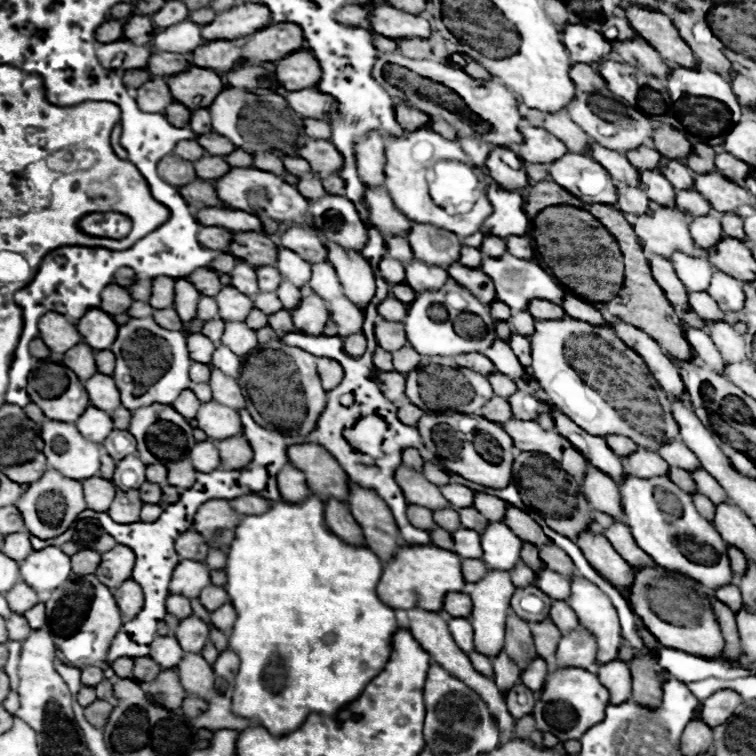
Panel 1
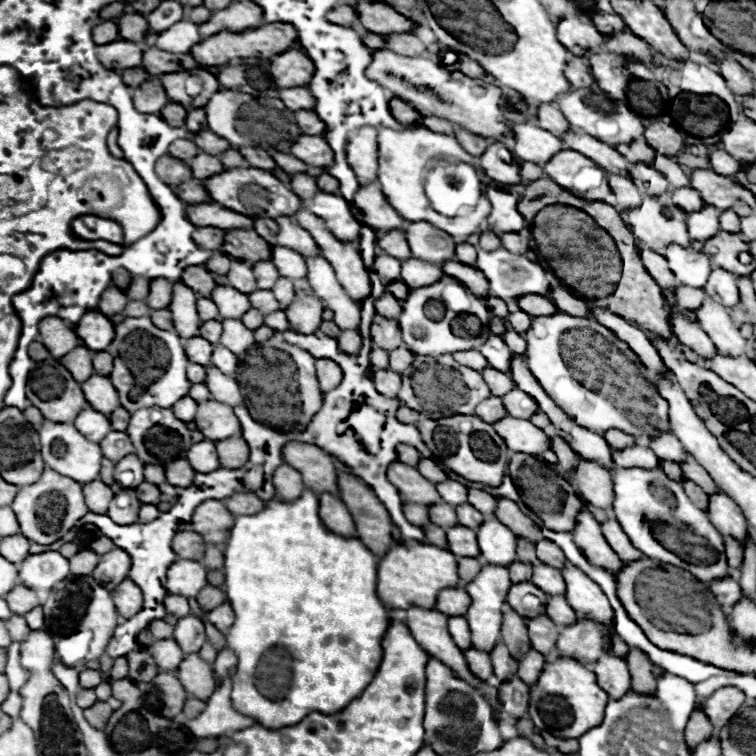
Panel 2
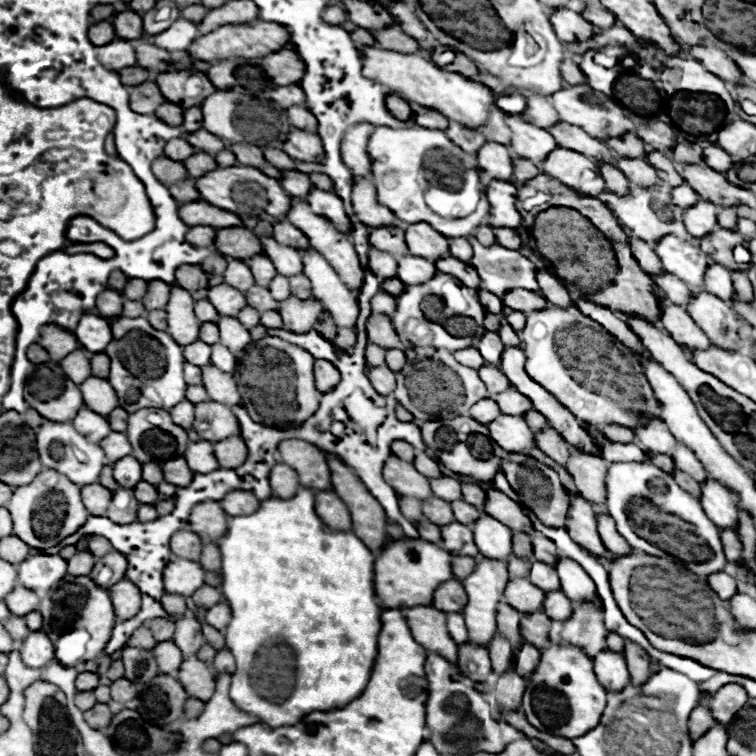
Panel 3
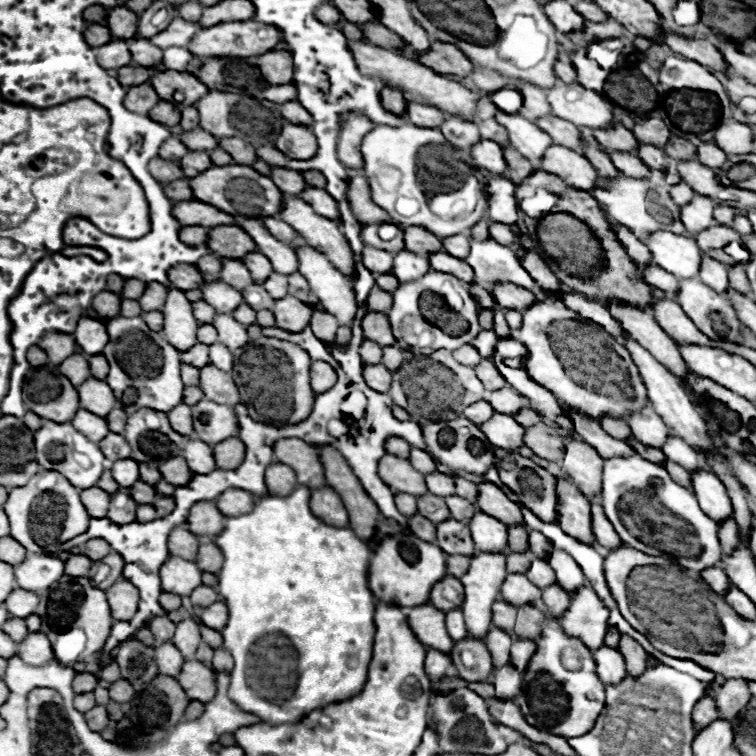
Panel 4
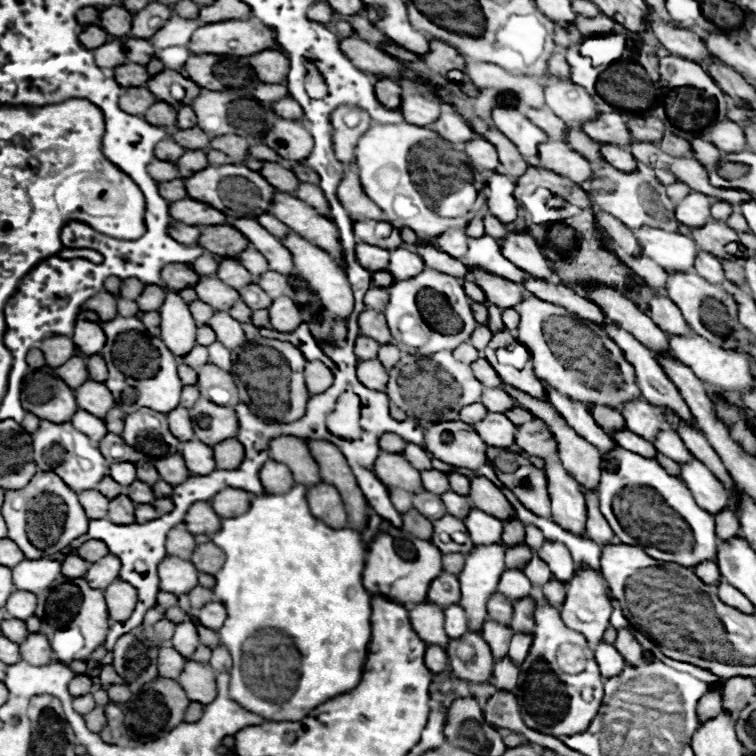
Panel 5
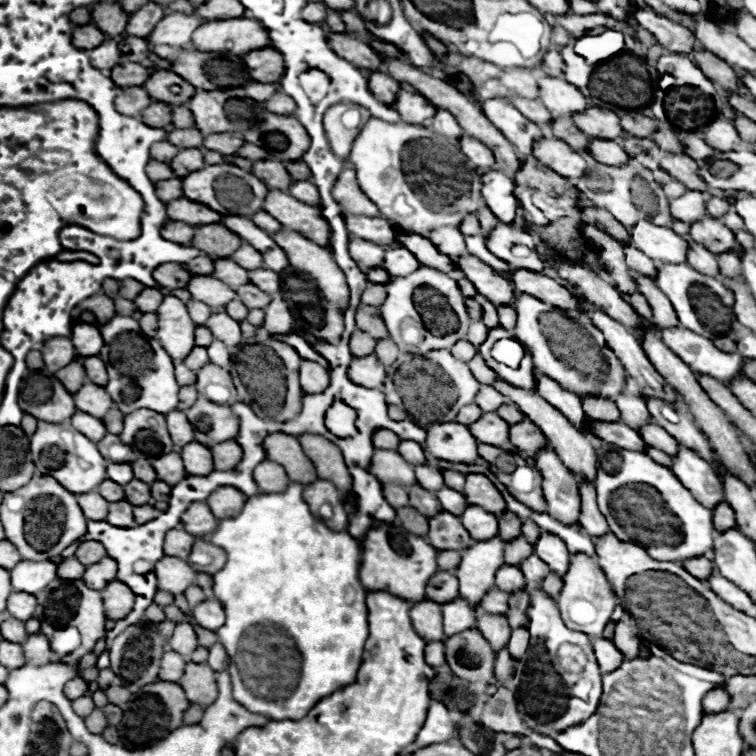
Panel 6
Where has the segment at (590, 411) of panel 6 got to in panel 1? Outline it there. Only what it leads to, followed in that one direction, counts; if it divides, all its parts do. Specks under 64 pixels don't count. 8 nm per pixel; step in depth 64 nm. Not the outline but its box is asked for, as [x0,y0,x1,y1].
[606,434,638,456]

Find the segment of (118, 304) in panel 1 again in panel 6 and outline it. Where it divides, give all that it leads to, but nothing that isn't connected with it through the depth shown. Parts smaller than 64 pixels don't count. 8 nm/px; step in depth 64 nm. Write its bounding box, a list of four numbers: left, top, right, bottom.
[80,294,116,324]

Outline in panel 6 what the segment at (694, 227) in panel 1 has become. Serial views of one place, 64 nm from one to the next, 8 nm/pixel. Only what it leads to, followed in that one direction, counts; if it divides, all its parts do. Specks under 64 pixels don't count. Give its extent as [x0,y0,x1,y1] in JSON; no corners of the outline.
[670,190,706,224]

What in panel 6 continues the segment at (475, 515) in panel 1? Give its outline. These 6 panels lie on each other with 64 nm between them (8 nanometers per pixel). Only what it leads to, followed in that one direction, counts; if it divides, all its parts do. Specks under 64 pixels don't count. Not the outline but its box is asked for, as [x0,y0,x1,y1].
[436,486,468,516]

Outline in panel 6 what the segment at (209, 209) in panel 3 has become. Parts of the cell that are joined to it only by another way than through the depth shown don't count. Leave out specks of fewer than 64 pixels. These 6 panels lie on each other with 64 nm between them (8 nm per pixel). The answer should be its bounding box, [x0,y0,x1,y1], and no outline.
[166,198,222,226]

